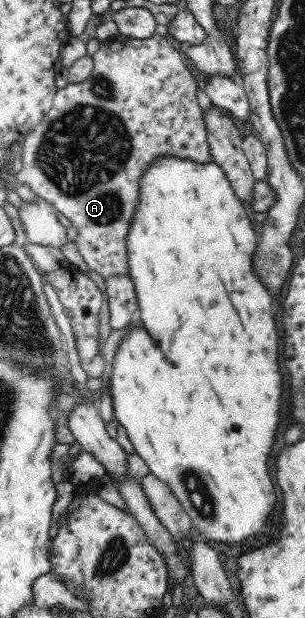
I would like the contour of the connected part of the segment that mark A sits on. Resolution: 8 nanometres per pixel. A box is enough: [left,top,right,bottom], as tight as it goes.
[16,34,212,279]

